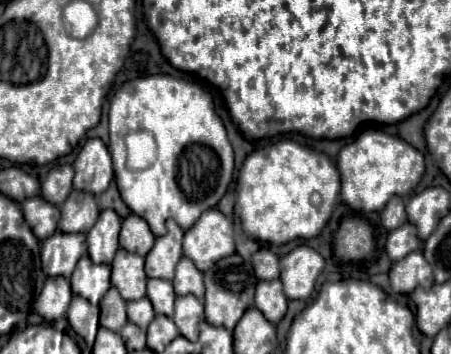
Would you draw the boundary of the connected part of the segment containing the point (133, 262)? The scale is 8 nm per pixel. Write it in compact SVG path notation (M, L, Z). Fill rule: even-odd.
M119 249L111 263L111 285L119 289L125 301L145 297L147 275L143 263L145 259L141 255L133 255L125 249Z

